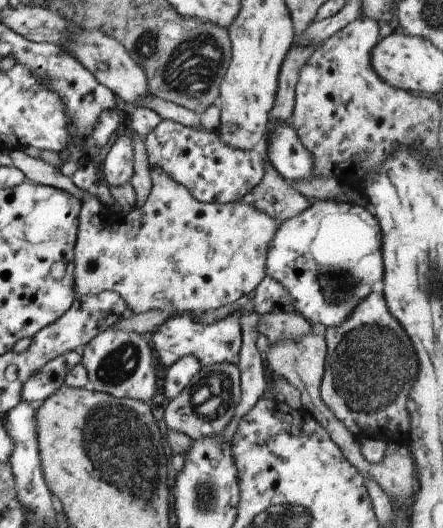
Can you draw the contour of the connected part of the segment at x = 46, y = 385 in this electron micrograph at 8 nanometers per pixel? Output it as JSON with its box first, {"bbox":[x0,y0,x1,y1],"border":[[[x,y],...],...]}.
{"bbox":[21,350,82,404],"border":[[[80,350],[67,352],[43,365],[35,375],[31,375],[25,381],[21,389],[21,401],[29,401],[32,404],[45,401],[49,395],[65,384],[65,375],[77,363],[82,363]]]}

